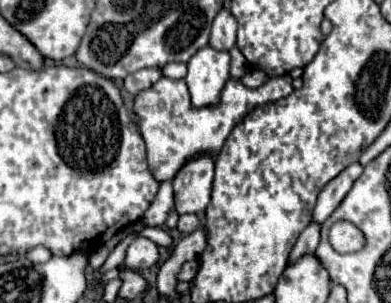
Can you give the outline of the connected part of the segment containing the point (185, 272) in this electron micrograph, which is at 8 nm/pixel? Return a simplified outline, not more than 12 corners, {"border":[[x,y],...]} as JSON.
{"border":[[196,260],[186,262],[178,272],[178,282],[194,280]]}

